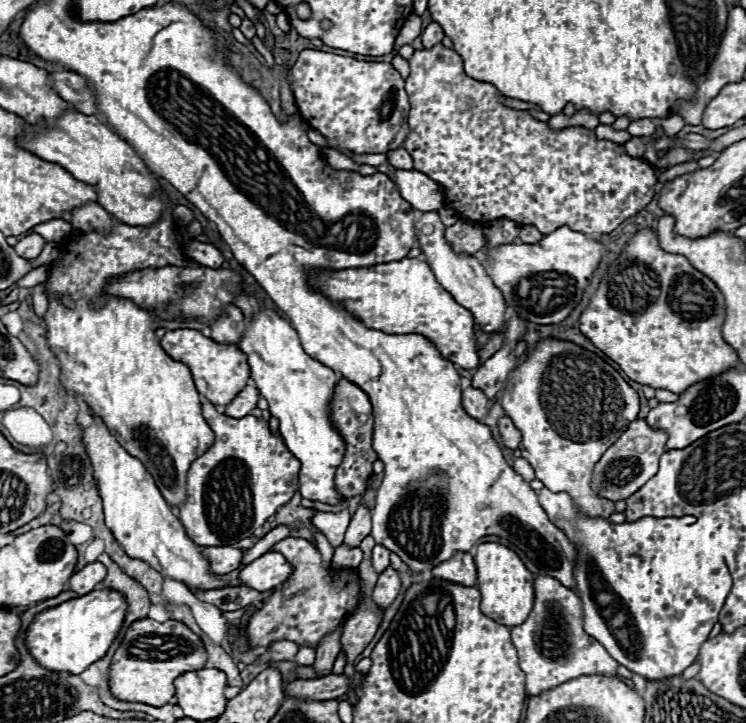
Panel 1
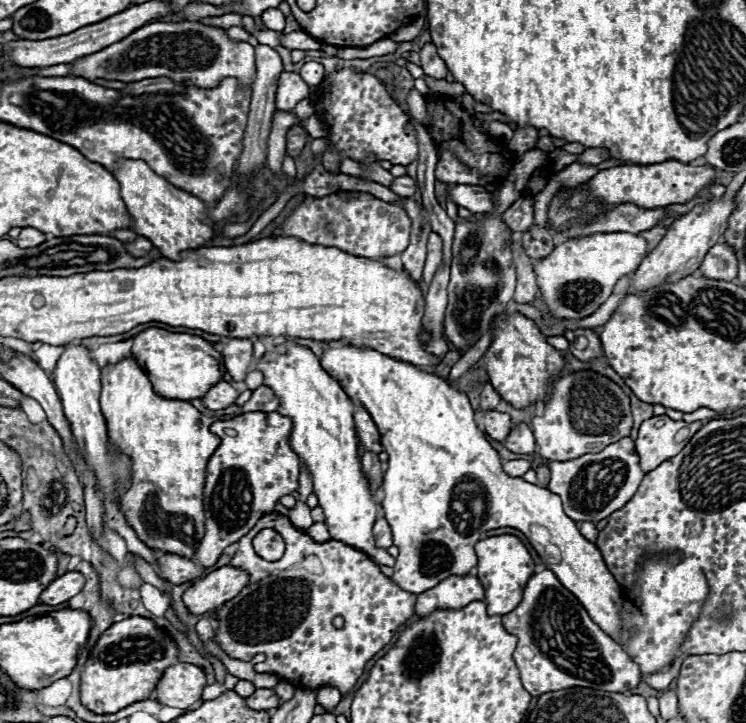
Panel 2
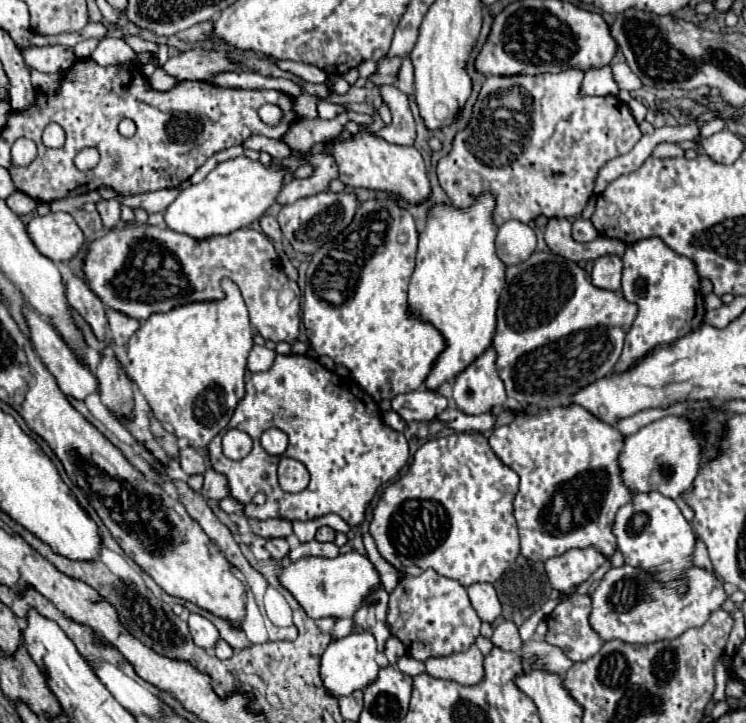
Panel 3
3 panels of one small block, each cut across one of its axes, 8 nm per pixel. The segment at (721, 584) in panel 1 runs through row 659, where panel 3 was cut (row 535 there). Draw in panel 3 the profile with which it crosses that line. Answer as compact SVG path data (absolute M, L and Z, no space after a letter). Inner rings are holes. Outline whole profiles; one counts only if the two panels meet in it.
M660 492L634 494L632 500L618 510L612 534L616 536L616 546L628 566L644 570L652 580L664 588L672 588L680 596L688 592L686 572L694 566L696 532L672 498L660 496Z

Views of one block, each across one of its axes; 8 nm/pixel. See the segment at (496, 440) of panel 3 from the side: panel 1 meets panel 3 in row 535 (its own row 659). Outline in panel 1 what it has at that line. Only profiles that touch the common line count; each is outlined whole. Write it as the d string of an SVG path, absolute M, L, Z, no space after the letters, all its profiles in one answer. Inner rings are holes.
M556 578L534 580L534 608L524 624L512 628L512 644L518 650L520 668L526 672L526 694L536 696L578 676L618 676L618 662L584 632L582 602L576 592L560 586Z

